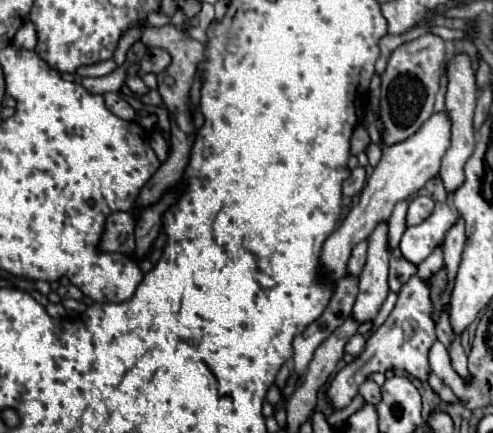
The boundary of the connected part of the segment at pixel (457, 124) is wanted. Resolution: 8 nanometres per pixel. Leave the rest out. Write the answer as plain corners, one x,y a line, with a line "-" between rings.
456,54
448,60
448,92
446,92
446,112
452,118
452,144
448,152
444,154
442,166
440,166
440,178
448,194
452,194
458,186
462,186
464,164
470,158
476,144
476,134
474,134
474,124
472,124
474,108
476,108
476,78
470,66
470,58
466,54

